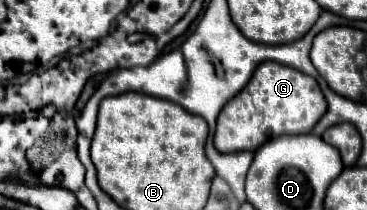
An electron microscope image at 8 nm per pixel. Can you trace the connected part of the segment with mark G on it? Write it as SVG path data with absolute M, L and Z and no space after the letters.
M264 61L250 83L226 103L218 117L214 145L220 153L256 151L262 143L280 135L310 133L318 119L326 113L326 99L314 77L302 75L294 67L276 61Z

